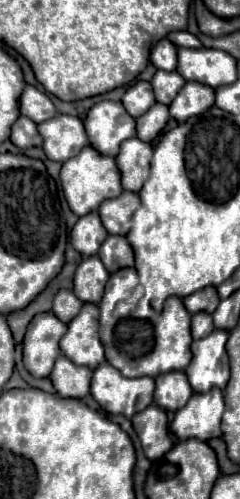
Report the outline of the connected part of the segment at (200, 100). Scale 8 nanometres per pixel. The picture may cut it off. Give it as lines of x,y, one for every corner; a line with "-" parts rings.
186,82
182,92
178,92
174,102
170,104
170,116
182,124
192,116
200,116
212,106
214,106
214,90
210,86

